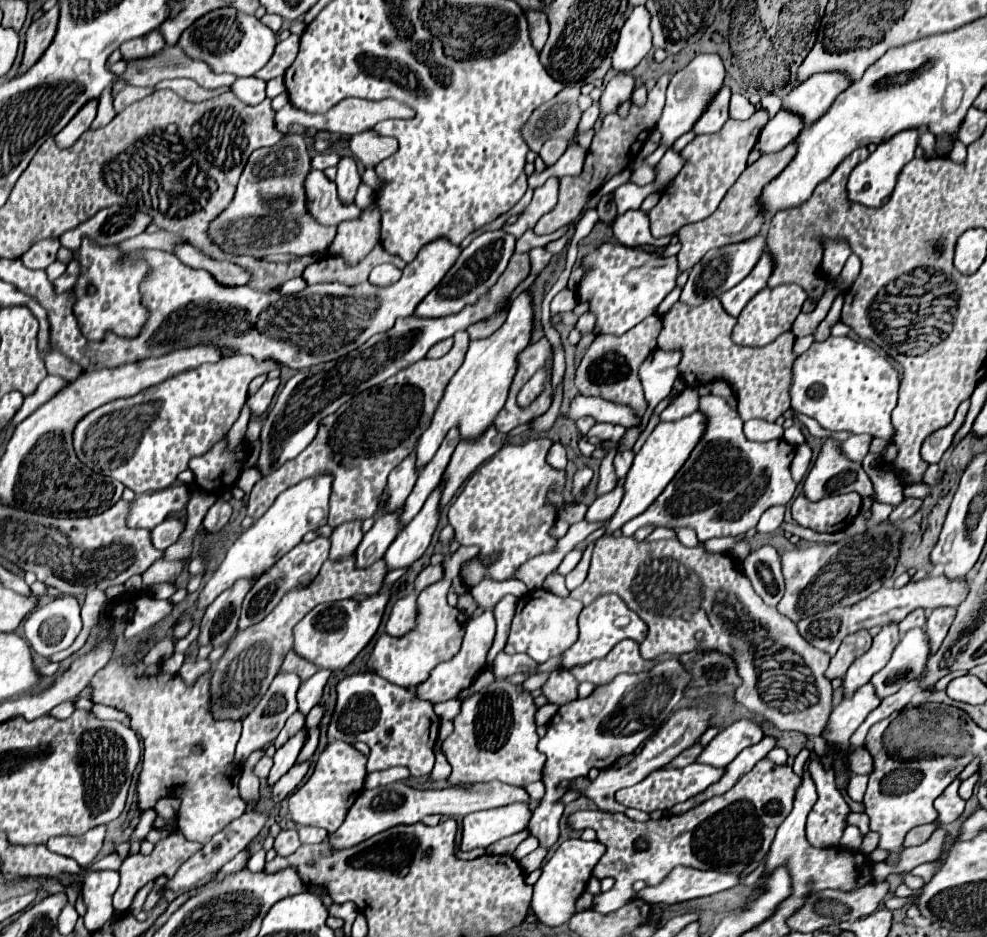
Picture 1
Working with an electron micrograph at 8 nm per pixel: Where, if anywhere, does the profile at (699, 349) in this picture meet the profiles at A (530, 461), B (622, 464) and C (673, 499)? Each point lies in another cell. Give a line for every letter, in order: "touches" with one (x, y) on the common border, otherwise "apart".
A: apart
B: apart
C: touches (739, 415)

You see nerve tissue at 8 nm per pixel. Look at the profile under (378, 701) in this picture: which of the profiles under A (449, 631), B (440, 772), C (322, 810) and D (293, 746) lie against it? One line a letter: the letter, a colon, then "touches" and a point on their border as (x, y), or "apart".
A: touches (390, 681)
B: touches (434, 762)
C: touches (343, 741)
D: apart

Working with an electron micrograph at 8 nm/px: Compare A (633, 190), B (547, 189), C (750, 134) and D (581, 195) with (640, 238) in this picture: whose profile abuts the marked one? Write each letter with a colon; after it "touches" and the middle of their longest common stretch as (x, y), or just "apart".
A: touches (628, 209)
B: apart
C: touches (650, 230)
D: apart

